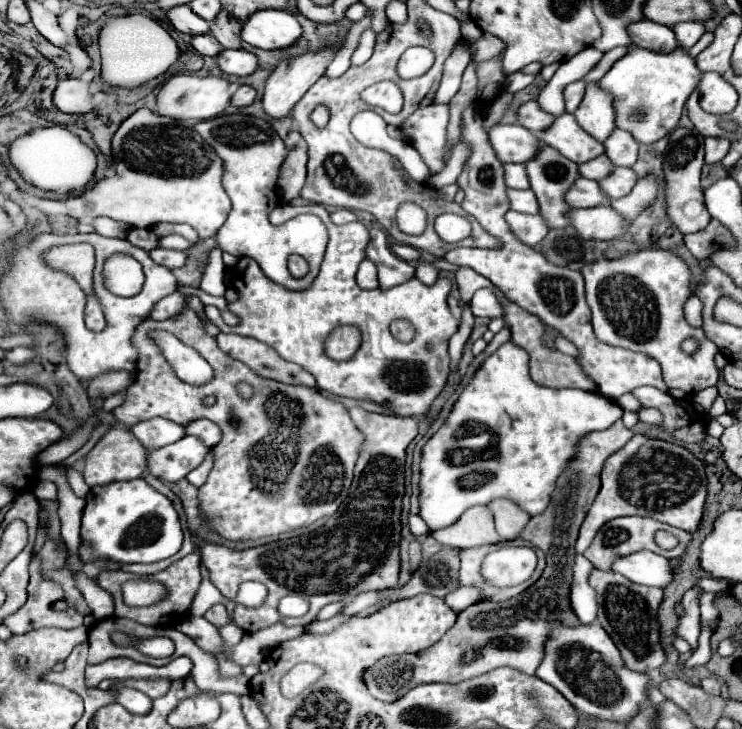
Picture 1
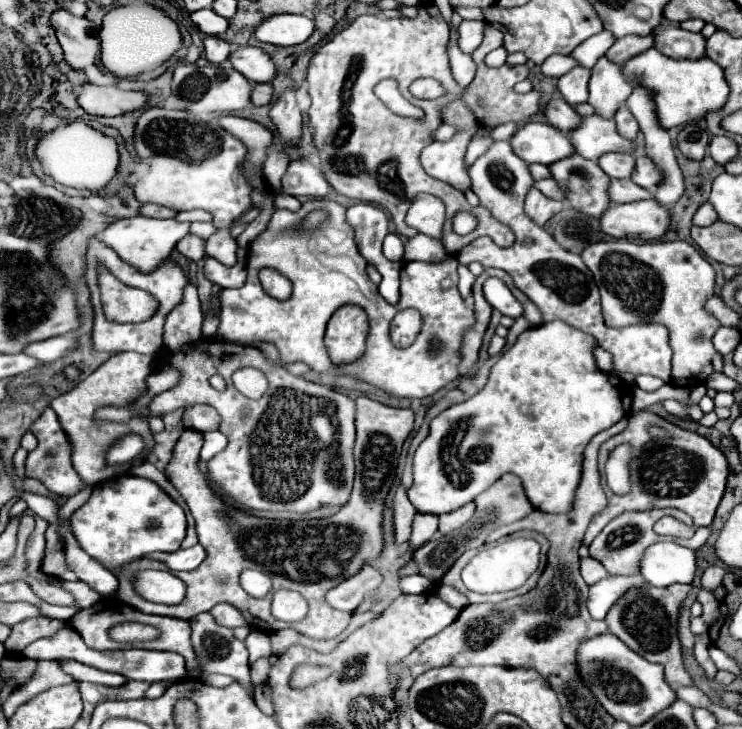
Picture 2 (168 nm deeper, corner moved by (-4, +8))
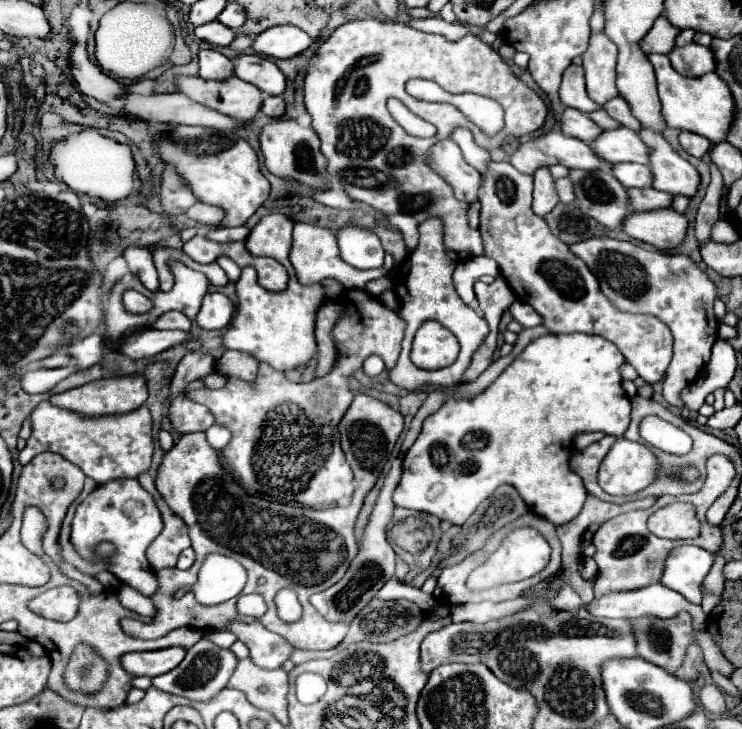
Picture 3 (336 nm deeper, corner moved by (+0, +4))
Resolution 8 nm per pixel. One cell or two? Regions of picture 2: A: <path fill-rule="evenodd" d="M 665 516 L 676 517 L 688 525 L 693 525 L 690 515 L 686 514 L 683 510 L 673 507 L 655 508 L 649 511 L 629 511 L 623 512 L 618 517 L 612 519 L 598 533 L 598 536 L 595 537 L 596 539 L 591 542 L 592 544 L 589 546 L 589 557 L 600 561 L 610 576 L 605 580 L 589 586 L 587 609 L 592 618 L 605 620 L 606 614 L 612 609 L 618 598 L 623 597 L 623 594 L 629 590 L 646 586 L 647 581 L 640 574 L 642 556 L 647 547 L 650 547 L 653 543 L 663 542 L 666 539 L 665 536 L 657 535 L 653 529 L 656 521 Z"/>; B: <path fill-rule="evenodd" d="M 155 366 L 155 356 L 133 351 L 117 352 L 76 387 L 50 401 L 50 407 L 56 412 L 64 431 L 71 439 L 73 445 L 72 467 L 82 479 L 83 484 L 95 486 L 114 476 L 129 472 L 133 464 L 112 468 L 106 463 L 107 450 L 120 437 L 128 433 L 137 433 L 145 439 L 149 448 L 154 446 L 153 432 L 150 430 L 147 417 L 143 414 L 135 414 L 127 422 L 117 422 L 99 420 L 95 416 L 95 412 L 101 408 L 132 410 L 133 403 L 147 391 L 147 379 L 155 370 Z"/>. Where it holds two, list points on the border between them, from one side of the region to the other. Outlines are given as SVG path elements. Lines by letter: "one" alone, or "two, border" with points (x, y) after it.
A: two, border (639, 574), (613, 575), (610, 577)
B: one

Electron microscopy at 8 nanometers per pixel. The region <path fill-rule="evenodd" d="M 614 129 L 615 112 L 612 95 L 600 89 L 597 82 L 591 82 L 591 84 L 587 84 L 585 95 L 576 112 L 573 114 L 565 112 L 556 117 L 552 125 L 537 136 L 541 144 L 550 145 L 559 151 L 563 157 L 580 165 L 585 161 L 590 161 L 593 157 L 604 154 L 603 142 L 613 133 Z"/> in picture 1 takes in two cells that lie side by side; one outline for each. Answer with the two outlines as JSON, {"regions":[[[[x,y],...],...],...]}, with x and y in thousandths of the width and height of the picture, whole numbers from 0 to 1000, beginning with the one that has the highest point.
{"regions":[[[[805,112],[791,115],[788,130],[772,160],[788,182],[813,196],[829,177],[825,130],[809,122]]],[[[764,154],[749,160],[744,171],[724,187],[729,198],[741,199],[778,226],[814,211],[813,196],[788,182],[772,156]]]]}

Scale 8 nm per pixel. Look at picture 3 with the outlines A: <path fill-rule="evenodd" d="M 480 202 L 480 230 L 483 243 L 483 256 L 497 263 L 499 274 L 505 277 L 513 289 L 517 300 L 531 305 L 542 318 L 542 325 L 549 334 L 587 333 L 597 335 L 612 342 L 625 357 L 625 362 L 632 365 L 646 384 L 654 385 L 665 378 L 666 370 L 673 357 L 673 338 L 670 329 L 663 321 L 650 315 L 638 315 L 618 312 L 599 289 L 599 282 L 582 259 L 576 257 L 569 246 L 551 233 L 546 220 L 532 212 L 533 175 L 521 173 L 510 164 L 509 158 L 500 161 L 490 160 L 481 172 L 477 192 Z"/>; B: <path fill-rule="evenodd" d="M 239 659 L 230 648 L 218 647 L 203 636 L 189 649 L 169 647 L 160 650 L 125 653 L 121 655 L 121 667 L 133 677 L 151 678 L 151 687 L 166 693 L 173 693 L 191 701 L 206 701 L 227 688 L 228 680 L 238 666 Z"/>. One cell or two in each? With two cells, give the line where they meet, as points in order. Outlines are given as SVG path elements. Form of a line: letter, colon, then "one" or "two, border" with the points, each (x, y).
A: one
B: two, border (186, 650), (182, 660), (175, 667), (151, 678)

